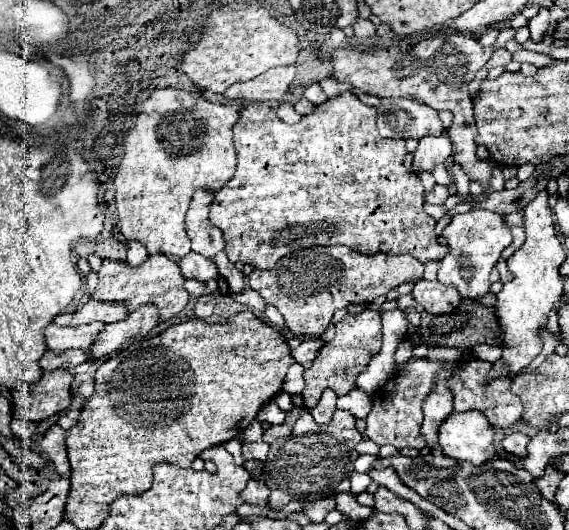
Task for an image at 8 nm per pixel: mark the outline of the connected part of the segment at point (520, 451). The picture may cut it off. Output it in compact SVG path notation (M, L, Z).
M508 434L504 440L502 440L502 448L510 454L510 456L524 456L526 452L526 444L528 444L528 436L526 434Z

